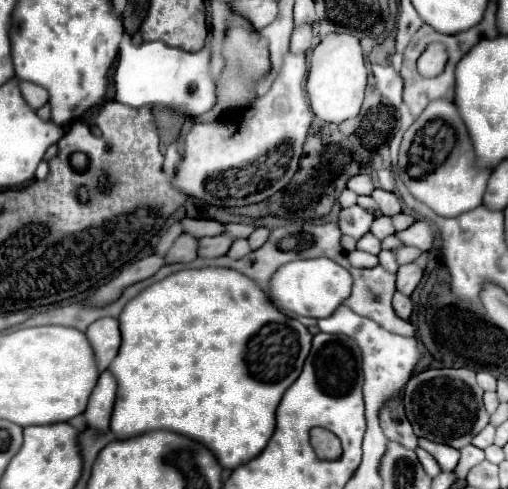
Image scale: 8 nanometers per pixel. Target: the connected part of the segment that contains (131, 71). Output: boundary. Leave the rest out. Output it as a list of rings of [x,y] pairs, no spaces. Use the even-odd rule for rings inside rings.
[[[123,29],[117,65],[115,65],[115,73],[113,73],[115,99],[129,107],[169,105],[191,117],[199,117],[199,115],[211,111],[216,102],[215,82],[211,79],[210,73],[211,40],[212,33],[209,32],[201,51],[187,53],[183,49],[169,47],[161,41],[135,45],[131,41],[131,35]],[[191,85],[195,85],[193,93],[189,91]]]

